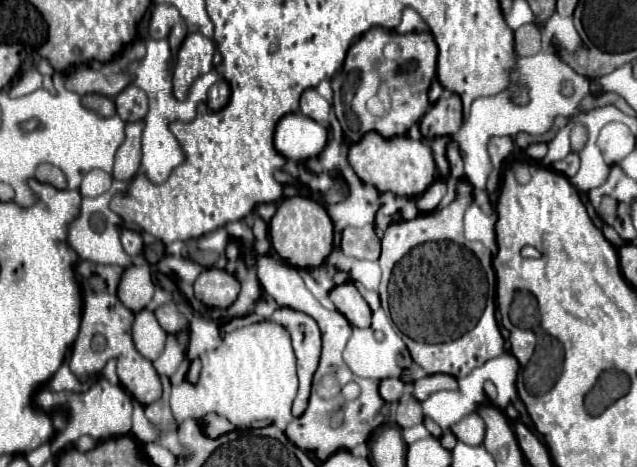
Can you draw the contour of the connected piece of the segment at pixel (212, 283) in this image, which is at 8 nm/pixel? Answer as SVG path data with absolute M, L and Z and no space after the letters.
M205 269L195 281L195 297L207 307L229 307L239 295L239 281L225 269Z

